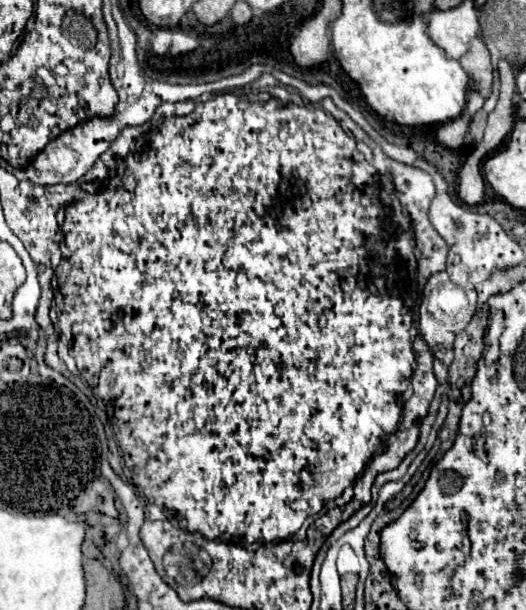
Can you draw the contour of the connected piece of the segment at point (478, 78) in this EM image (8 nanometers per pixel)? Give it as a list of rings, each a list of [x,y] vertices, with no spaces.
[[[480,37],[472,41],[470,51],[460,59],[464,65],[464,71],[470,75],[471,89],[477,91],[484,99],[490,97],[492,93],[492,61],[490,61],[490,51],[484,45]]]

